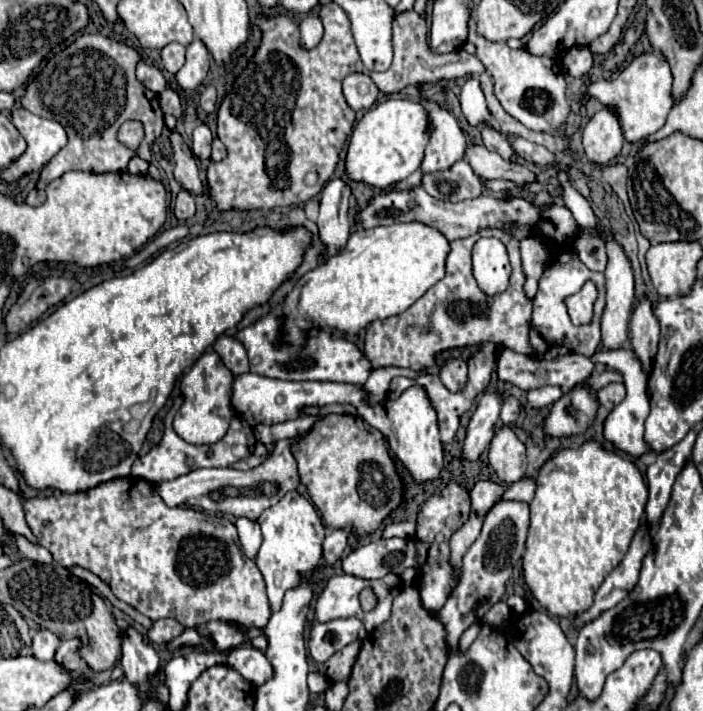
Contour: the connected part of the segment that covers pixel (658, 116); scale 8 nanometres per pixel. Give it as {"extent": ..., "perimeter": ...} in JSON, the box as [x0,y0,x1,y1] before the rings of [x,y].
{"extent":[588,52,674,142],"perimeter":[[[652,52],[634,58],[616,80],[600,80],[590,84],[588,92],[618,116],[626,142],[642,142],[652,132],[662,128],[670,108],[674,106],[674,100],[670,98],[670,86],[672,74],[666,58]]]}

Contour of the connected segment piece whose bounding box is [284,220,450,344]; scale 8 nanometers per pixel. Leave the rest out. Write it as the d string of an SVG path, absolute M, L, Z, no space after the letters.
M418 220L406 224L356 230L342 254L304 274L284 300L284 340L304 344L312 326L358 332L372 320L388 318L412 306L430 286L446 274L450 240L436 228Z

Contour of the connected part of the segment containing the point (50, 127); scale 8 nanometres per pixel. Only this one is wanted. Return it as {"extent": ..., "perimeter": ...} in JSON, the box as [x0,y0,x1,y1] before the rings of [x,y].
{"extent":[2,108,66,182],"perimeter":[[[20,108],[12,112],[12,122],[18,128],[18,132],[26,138],[28,150],[12,162],[2,172],[2,180],[12,182],[20,176],[42,168],[50,162],[52,156],[56,156],[66,146],[66,130],[56,120],[46,120],[40,116],[34,116],[32,112]]]}

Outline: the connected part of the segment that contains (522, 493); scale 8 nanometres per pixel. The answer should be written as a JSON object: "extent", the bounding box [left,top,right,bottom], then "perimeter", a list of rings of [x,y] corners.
{"extent":[500,478,534,502],"perimeter":[[[524,478],[516,484],[506,486],[506,492],[500,500],[518,500],[518,502],[530,502],[534,498],[534,480]]]}

